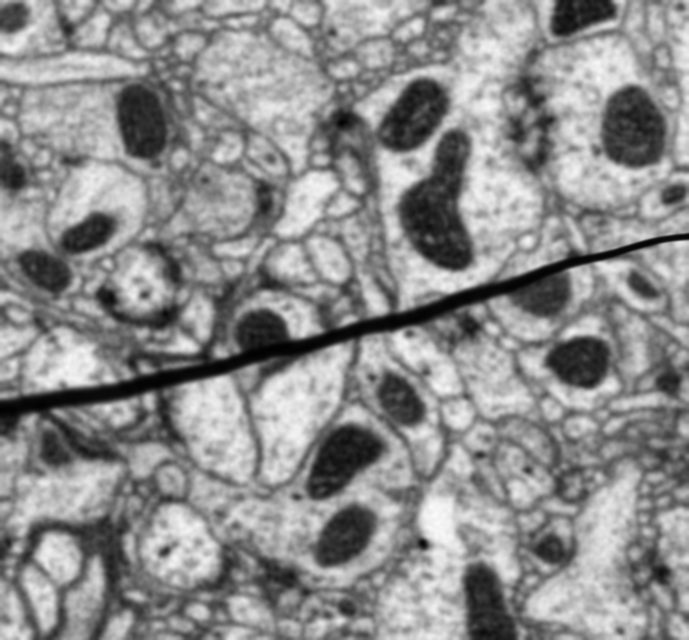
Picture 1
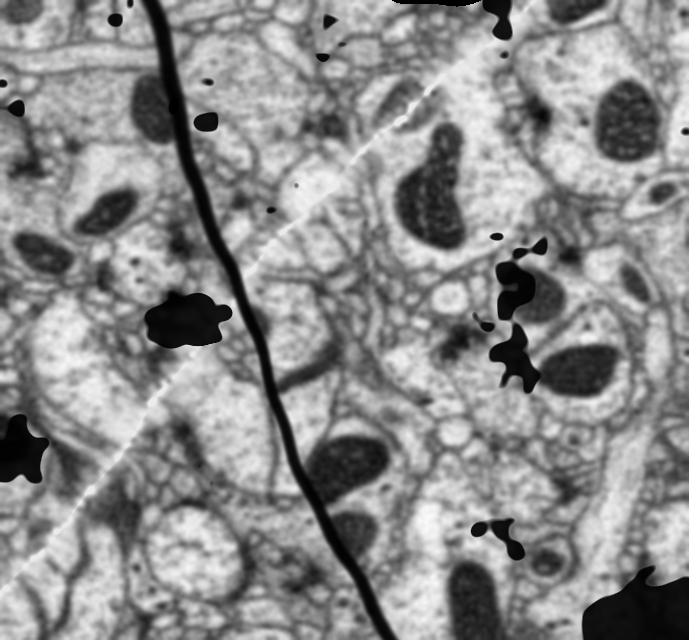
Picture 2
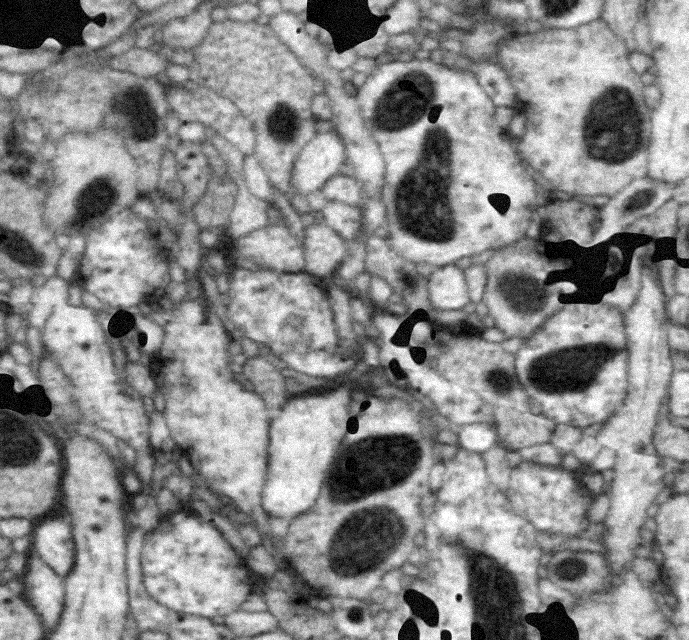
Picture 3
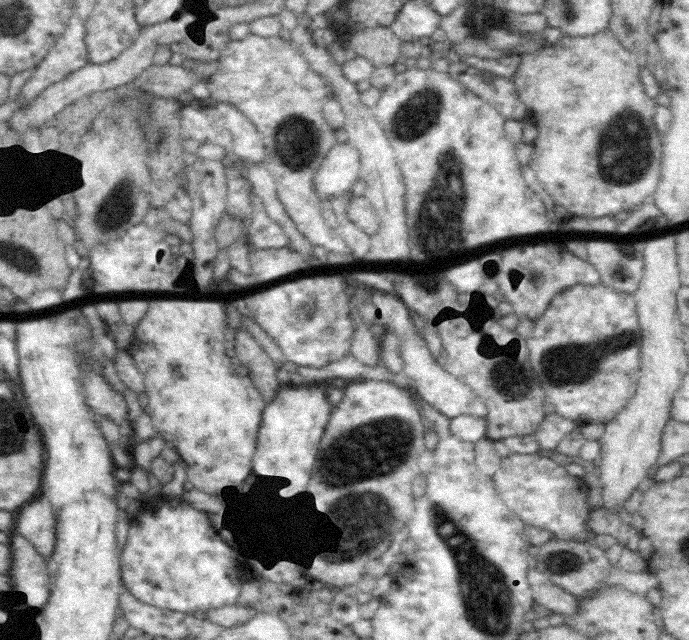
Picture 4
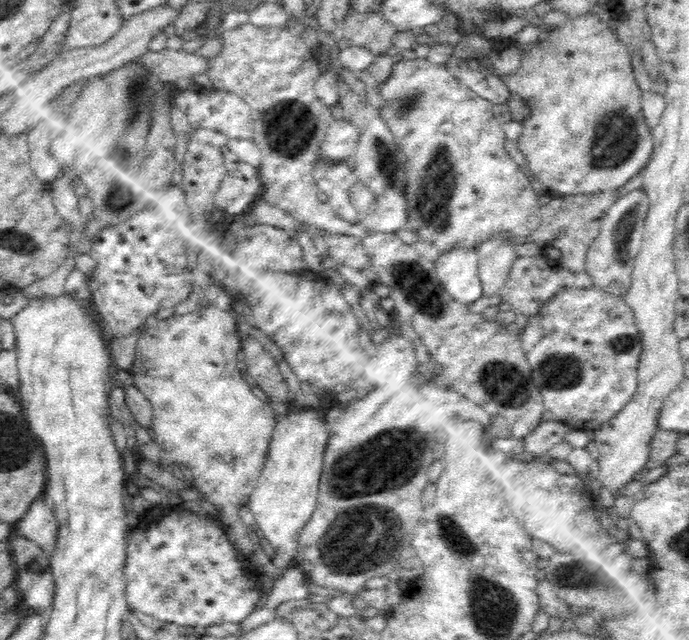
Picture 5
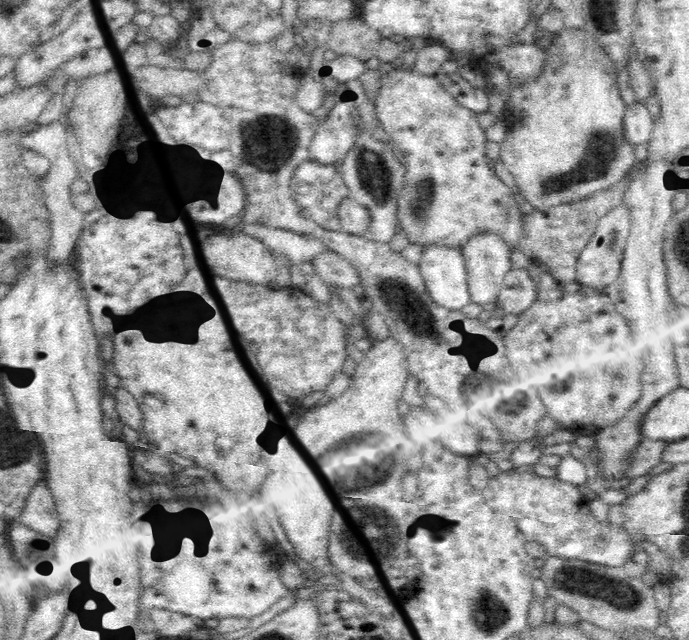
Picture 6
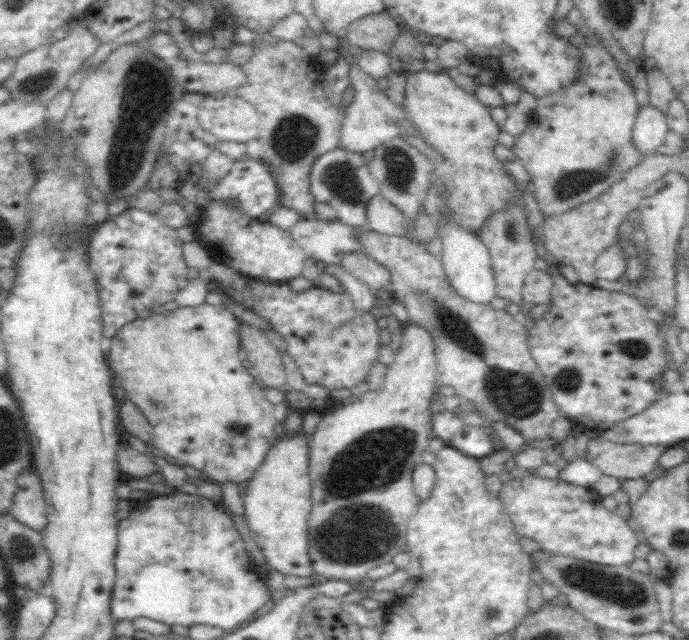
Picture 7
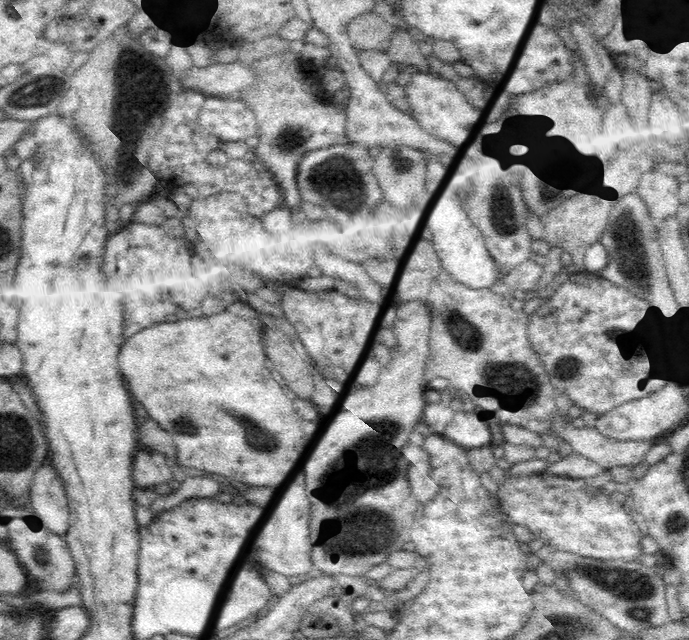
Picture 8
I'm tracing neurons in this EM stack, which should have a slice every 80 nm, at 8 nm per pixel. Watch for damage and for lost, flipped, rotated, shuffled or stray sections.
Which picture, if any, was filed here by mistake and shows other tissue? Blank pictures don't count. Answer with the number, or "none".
none

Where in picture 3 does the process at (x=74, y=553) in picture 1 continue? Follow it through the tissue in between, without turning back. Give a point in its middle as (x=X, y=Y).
(x=53, y=541)

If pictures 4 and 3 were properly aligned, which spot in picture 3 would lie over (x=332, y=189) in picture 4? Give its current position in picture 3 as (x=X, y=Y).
(x=318, y=171)

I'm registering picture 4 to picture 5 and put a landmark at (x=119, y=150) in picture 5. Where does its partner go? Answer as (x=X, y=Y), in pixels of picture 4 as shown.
(x=128, y=169)

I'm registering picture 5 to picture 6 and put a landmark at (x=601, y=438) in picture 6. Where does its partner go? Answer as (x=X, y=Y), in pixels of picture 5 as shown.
(x=605, y=433)

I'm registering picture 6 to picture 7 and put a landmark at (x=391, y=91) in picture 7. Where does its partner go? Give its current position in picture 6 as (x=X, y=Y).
(x=370, y=95)

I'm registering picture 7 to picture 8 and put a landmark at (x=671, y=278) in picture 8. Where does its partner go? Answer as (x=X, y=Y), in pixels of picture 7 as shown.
(x=674, y=289)

